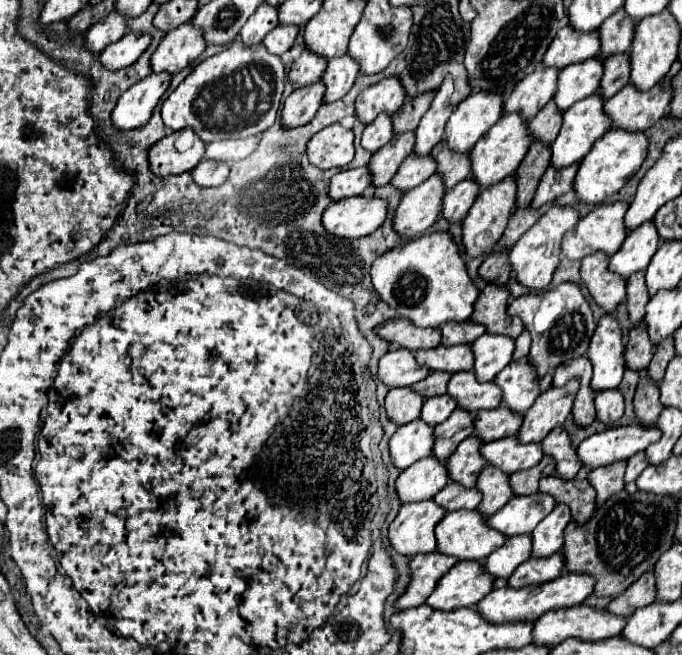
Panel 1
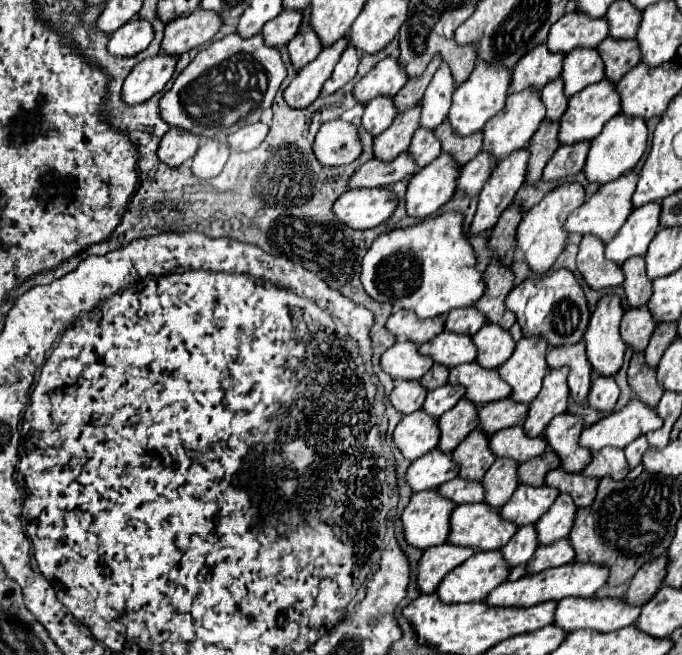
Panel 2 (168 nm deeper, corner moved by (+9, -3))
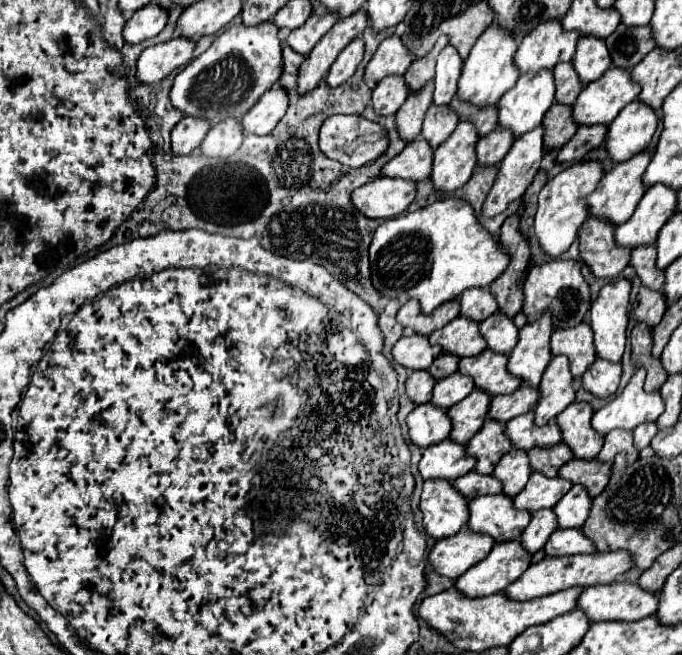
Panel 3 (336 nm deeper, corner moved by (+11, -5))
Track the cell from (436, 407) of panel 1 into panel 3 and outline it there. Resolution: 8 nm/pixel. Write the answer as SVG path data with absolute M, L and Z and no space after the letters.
M460 372L450 374L448 378L436 382L432 404L438 406L438 408L448 410L454 404L458 404L460 400L464 400L472 390L474 390L474 386L472 386L472 380L470 378L466 378Z

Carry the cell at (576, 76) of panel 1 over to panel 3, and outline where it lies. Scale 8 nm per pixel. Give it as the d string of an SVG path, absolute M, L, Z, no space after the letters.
M580 38L578 40L572 66L582 84L590 84L598 80L610 68L610 62L612 60L610 60L604 40L600 38Z

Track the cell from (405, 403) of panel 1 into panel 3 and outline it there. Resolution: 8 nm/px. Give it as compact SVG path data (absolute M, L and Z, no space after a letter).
M416 370L406 380L406 396L414 404L426 404L432 398L432 388L436 380L426 370Z

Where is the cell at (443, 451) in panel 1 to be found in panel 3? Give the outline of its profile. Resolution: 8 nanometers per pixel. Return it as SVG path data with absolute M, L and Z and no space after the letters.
M474 390L462 402L454 404L448 410L448 416L452 420L452 432L448 438L452 442L466 444L484 424L488 406L490 406L490 398L488 394L480 394L480 390Z

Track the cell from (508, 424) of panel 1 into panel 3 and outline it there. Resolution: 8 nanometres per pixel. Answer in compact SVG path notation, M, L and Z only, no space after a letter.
M520 386L514 394L492 398L488 418L506 424L516 416L534 410L536 402L538 402L538 390L528 390L528 386Z

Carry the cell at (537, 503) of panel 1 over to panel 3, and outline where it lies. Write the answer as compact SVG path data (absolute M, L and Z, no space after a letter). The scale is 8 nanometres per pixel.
M532 472L524 490L518 496L514 496L514 508L528 510L530 514L542 508L552 508L570 488L572 488L572 482L568 480L544 478L542 474Z

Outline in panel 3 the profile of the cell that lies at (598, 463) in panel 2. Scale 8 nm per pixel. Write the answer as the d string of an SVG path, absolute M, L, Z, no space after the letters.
M612 430L612 434L604 436L604 446L598 454L598 460L612 464L618 452L626 452L628 466L638 460L638 450L632 446L632 434L624 434L624 430Z

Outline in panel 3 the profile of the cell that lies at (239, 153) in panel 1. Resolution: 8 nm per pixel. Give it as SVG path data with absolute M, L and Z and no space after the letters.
M282 88L270 90L264 94L264 98L242 118L242 128L246 134L256 134L256 136L266 136L270 130L278 124L278 120L286 112L286 92Z

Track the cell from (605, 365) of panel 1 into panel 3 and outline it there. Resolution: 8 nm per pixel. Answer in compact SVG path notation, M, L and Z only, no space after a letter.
M616 278L608 282L590 310L590 326L594 330L596 356L608 362L620 362L626 344L630 282Z

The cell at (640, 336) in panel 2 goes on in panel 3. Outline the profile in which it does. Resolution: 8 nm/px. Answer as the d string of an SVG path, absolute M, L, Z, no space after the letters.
M642 288L628 316L634 322L644 322L648 328L654 328L662 320L664 312L666 312L666 306L664 306L664 298L660 298L660 292Z

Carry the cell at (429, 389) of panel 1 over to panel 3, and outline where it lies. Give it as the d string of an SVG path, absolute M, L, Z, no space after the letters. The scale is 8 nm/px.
M442 354L432 362L428 372L432 374L434 380L442 380L442 378L454 374L456 370L458 370L458 358L452 356L452 354Z

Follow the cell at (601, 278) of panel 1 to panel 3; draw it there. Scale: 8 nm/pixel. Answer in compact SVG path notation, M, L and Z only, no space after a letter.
M586 218L580 226L580 258L596 278L616 280L628 266L630 250L614 244L614 226Z

